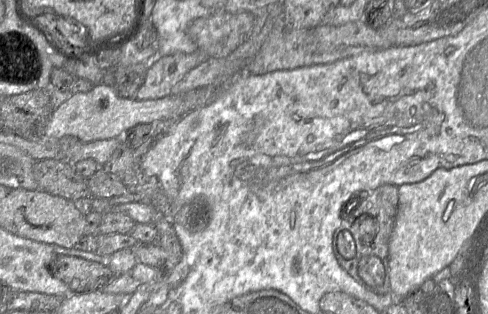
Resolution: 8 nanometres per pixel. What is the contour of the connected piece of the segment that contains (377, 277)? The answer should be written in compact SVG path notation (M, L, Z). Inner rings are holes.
M383 184L363 195L355 205L347 207L343 213L341 211L341 223L332 239L332 248L340 266L359 284L376 294L385 294L390 291L388 251L398 211L398 187L393 184Z

